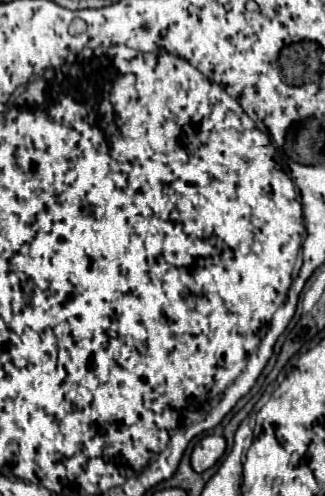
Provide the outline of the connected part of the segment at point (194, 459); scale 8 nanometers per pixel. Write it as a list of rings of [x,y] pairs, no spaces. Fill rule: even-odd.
[[[207,435],[195,445],[191,453],[191,467],[197,473],[203,473],[209,467],[213,467],[223,453],[225,453],[225,439],[219,435]]]

